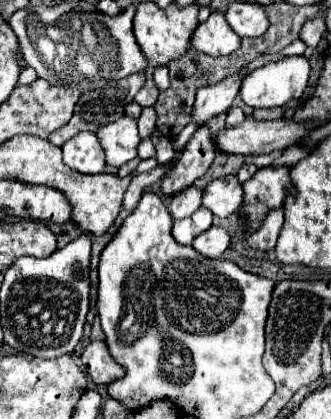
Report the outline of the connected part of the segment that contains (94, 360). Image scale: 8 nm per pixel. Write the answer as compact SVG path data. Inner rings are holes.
M90 342L84 348L80 360L88 370L88 376L96 384L110 384L124 376L124 368L110 356L106 342Z

